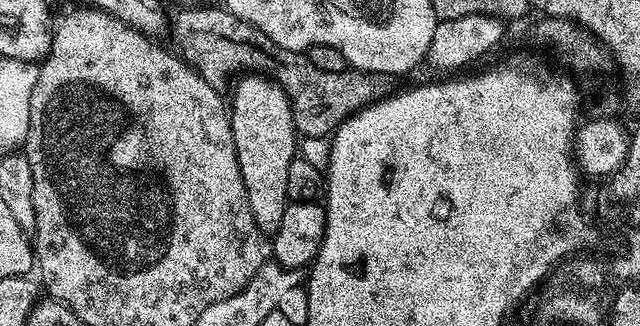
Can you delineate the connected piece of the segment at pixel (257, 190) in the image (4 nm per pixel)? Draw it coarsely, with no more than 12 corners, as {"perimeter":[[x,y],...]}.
{"perimeter":[[271,78],[229,94],[237,164],[260,234],[289,204],[295,113]]}

